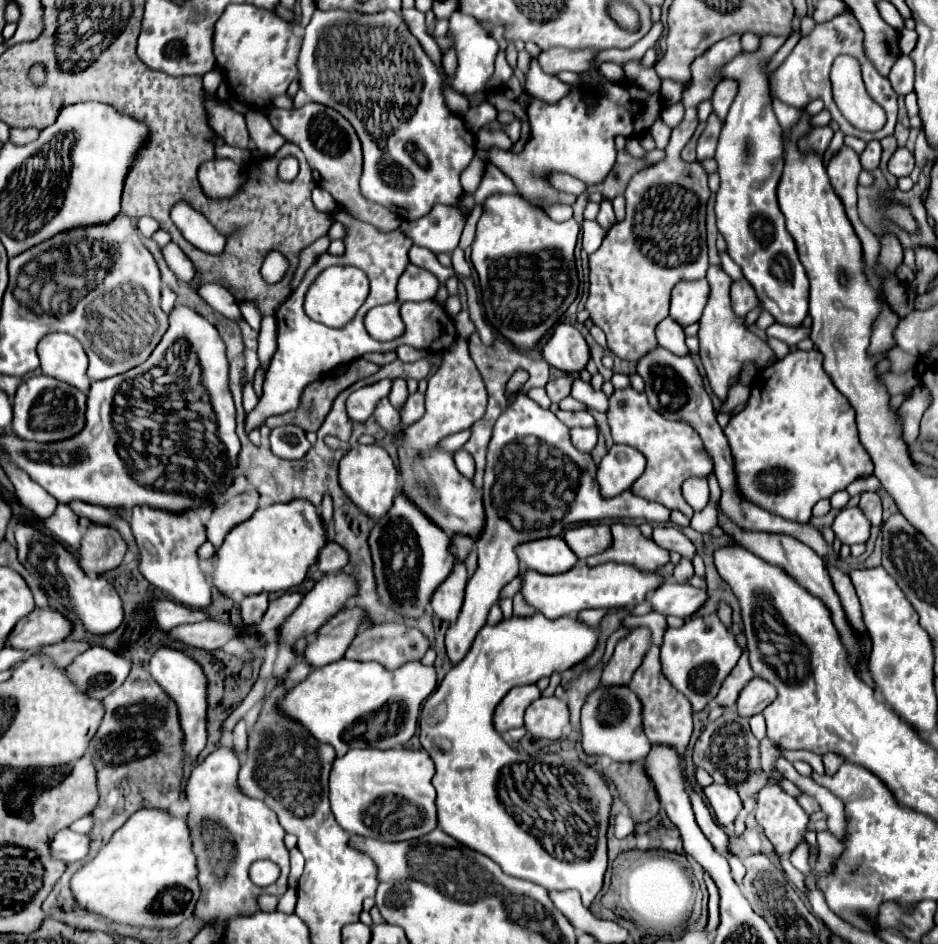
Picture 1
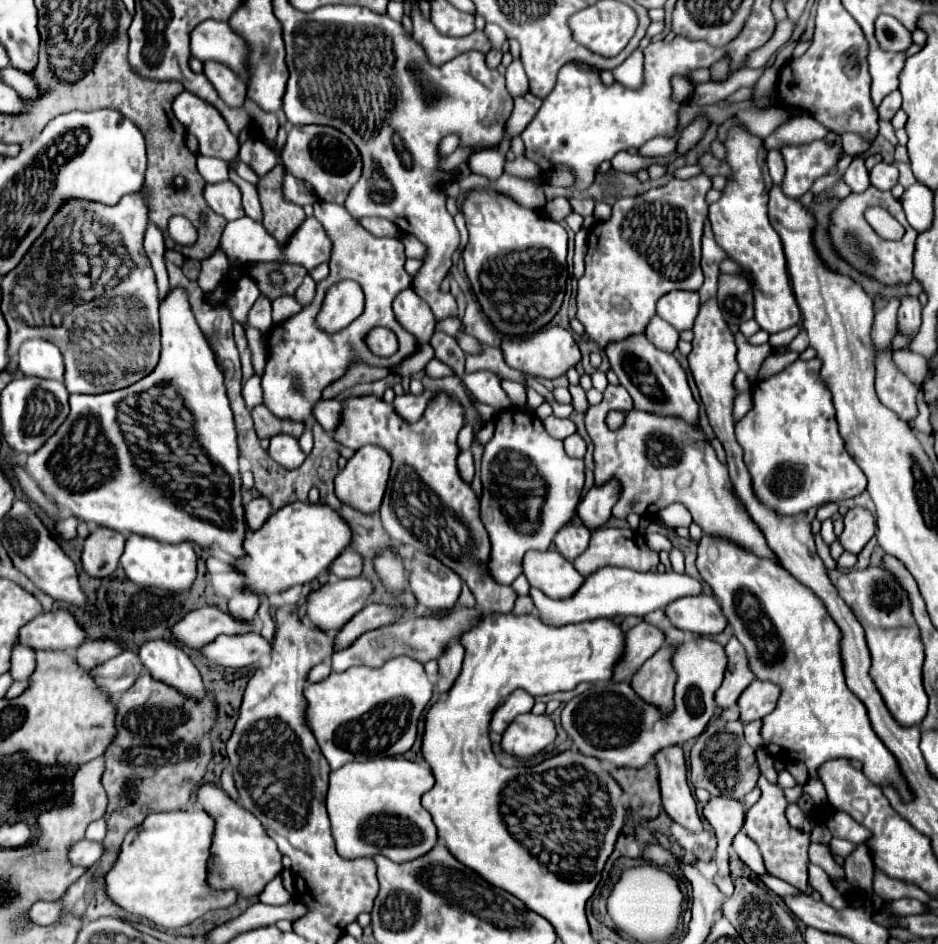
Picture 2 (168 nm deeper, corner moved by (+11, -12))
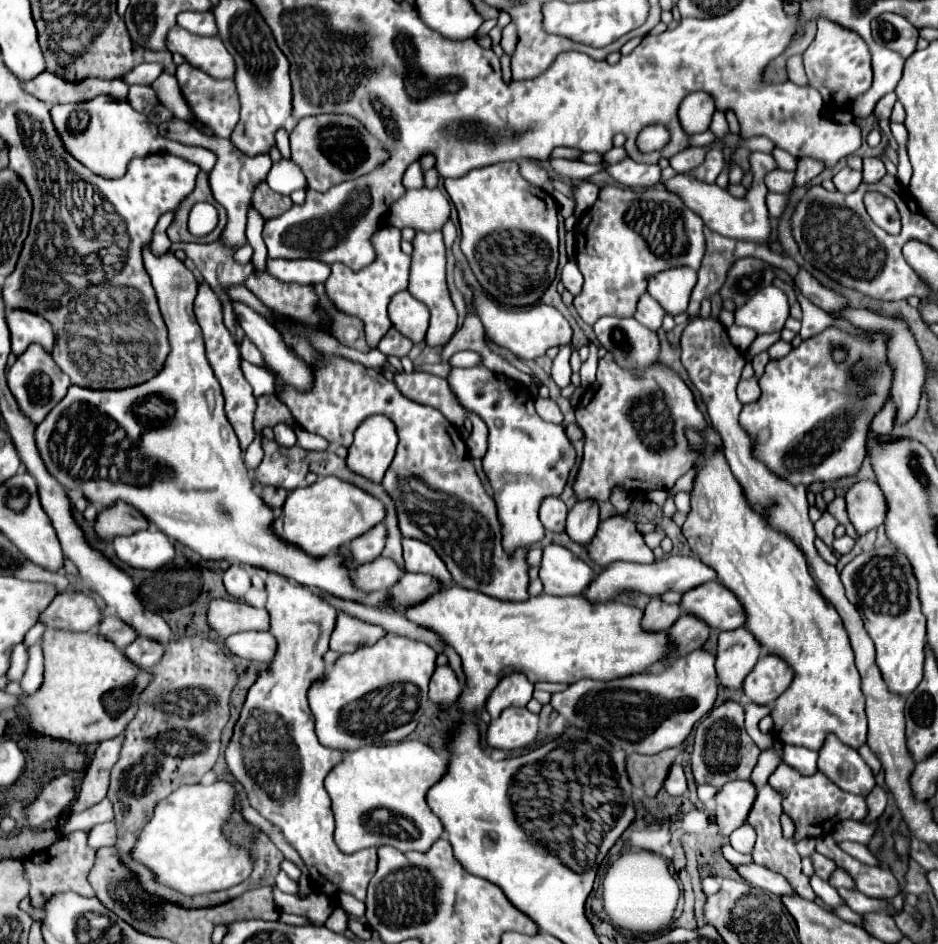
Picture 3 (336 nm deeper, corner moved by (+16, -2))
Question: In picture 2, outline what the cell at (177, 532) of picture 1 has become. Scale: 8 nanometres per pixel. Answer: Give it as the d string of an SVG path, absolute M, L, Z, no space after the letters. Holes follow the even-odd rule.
M129 536L125 544L125 552L121 556L121 566L127 578L139 586L167 588L171 592L181 594L187 592L195 580L197 556L193 544L161 544L145 536Z

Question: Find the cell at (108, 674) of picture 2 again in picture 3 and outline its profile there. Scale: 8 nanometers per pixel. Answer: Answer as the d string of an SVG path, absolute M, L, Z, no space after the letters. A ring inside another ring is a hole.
M136 638L132 644L128 644L124 648L124 656L134 664L134 666L140 666L140 668L150 668L154 666L164 654L164 646L150 640L150 638Z

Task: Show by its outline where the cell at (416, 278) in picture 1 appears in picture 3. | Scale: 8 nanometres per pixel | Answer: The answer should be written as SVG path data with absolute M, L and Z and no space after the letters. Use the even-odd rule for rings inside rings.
M402 290L392 296L388 314L390 314L394 328L400 330L406 338L410 338L412 342L424 340L430 314L428 314L428 308L420 300L408 294L408 290Z

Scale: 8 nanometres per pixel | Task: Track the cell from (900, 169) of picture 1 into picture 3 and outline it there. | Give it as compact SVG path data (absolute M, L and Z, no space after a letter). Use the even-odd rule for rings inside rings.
M864 158L864 182L878 182L880 178L886 176L884 162L880 158Z

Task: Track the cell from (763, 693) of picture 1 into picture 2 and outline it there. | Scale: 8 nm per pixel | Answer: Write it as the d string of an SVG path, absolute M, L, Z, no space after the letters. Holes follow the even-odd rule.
M753 680L753 684L739 698L741 720L751 722L773 712L777 706L779 694L781 694L781 688L777 684L767 680Z

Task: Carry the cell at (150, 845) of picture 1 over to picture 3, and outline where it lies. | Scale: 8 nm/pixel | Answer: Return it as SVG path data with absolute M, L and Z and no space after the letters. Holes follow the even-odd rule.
M228 782L178 788L156 804L152 818L144 824L136 846L132 848L132 858L146 866L158 884L190 898L228 890L244 882L252 872L250 852L234 848L220 830L222 824L236 814L234 802L236 792Z

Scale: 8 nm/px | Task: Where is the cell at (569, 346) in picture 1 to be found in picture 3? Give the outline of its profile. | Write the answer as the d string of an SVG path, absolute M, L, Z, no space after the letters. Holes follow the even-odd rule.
M484 292L474 294L474 304L478 306L478 316L486 328L486 336L522 360L536 360L536 358L524 358L524 356L542 358L548 352L548 348L564 346L572 342L572 328L568 320L552 306L534 304L530 308L506 308L496 300L488 298Z

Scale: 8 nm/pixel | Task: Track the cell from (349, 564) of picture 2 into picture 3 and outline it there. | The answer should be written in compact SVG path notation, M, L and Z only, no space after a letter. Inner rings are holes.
M376 524L372 530L364 532L358 538L354 538L350 542L350 546L348 546L352 562L364 564L364 562L376 560L380 556L382 548L384 548L384 540L386 540L386 528L384 528L384 524Z

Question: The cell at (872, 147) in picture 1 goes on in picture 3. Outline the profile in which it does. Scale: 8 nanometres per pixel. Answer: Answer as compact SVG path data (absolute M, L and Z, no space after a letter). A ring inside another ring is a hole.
M848 166L842 168L842 170L834 176L834 184L836 184L838 192L842 192L842 194L848 194L848 192L856 190L856 188L860 186L860 182L862 182L862 172L852 170L852 168L848 168Z

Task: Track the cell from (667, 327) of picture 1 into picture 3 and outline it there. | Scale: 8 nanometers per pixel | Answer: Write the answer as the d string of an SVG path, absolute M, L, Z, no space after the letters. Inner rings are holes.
M644 294L642 298L640 298L640 302L638 302L638 310L636 310L636 314L634 314L634 318L642 324L642 326L646 326L648 330L660 330L662 328L662 320L664 320L664 308L654 300L654 298L650 298L650 294Z

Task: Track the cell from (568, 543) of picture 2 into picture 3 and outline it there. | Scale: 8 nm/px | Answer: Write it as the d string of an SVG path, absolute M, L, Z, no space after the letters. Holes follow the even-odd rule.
M550 496L540 506L540 522L550 532L558 532L558 534L566 532L566 514L568 514L568 508L560 498Z

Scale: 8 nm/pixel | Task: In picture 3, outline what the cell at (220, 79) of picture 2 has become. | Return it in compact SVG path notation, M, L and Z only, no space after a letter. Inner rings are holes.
M174 26L168 34L168 50L180 52L192 66L202 68L216 80L234 80L232 56L228 54L224 42L218 36L204 38L196 34L188 34L184 28Z

